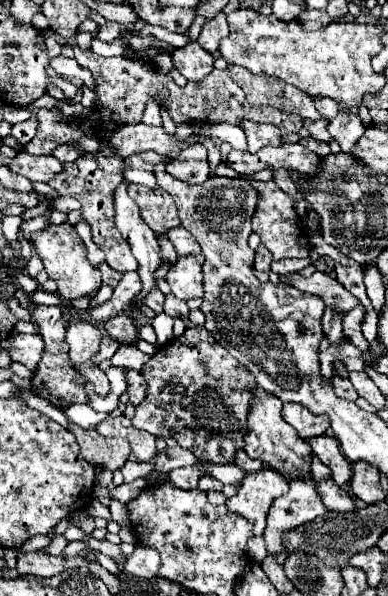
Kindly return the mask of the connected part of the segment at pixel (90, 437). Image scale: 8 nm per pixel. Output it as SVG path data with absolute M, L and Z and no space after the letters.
M73 424L69 430L75 434L75 438L81 446L81 454L89 464L105 466L109 470L117 470L127 462L129 452L131 452L131 446L127 440L105 438L95 428L85 430L85 428L73 426Z

